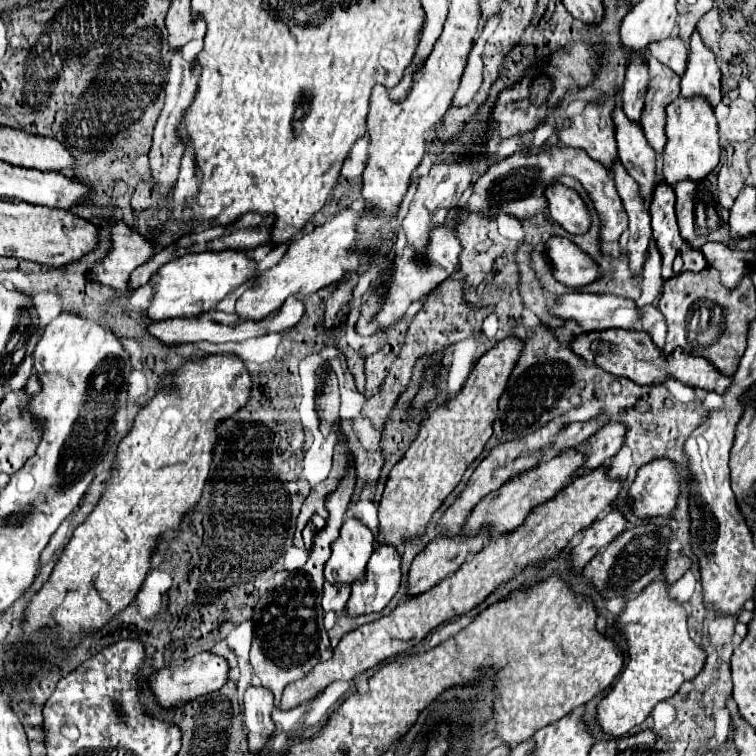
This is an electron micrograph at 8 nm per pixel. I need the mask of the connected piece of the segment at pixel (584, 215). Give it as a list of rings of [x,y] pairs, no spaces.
[[[557,181],[547,185],[545,199],[549,203],[551,219],[559,223],[567,233],[577,235],[589,229],[589,223],[591,223],[589,211],[575,189],[569,189]]]

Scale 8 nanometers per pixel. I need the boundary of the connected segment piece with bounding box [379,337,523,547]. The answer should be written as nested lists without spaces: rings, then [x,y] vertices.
[[[515,337],[499,341],[487,351],[473,367],[459,395],[449,399],[445,407],[437,407],[429,413],[417,439],[407,449],[405,457],[393,467],[385,493],[379,505],[379,541],[399,545],[403,539],[425,533],[431,515],[441,507],[445,497],[459,485],[465,469],[481,455],[487,439],[491,437],[491,425],[497,415],[497,401],[505,391],[507,379],[519,359],[523,343]]]

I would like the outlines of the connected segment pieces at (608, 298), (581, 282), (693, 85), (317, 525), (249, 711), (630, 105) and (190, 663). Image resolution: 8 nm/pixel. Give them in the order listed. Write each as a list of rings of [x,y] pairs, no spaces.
[[[567,293],[561,295],[555,301],[555,307],[547,307],[547,311],[559,319],[573,321],[581,327],[581,331],[591,333],[591,331],[603,331],[603,329],[631,329],[631,325],[641,317],[635,301],[625,299],[625,297],[617,297],[617,295],[591,295],[591,293]]]
[[[549,237],[545,241],[545,253],[551,263],[553,277],[571,289],[585,287],[599,277],[599,267],[591,257],[565,237]]]
[[[699,33],[691,37],[691,55],[687,71],[681,77],[681,95],[683,97],[705,97],[715,109],[721,103],[721,71],[715,61],[715,55],[703,45]]]
[[[315,515],[315,517],[311,519],[311,523],[303,530],[303,541],[307,551],[311,551],[311,547],[313,547],[313,537],[315,537],[321,529],[325,529],[325,519]]]
[[[249,687],[245,691],[245,703],[243,703],[243,715],[245,715],[245,727],[249,729],[249,749],[261,749],[269,735],[275,729],[275,723],[271,721],[271,713],[275,709],[273,695],[267,691],[267,687]]]
[[[635,55],[627,67],[627,75],[625,75],[625,85],[623,85],[623,113],[627,115],[627,119],[631,119],[633,123],[637,123],[641,119],[641,111],[643,111],[643,99],[645,99],[645,91],[647,91],[647,63],[639,63],[641,59]]]
[[[199,653],[199,655],[183,661],[181,665],[179,663],[169,665],[169,667],[163,667],[163,669],[151,673],[147,677],[147,683],[149,683],[149,689],[151,689],[153,697],[155,697],[155,703],[163,711],[169,711],[169,709],[185,707],[191,701],[221,689],[225,679],[227,679],[227,671],[229,671],[229,665],[227,665],[227,661],[223,657],[217,657],[213,653]]]

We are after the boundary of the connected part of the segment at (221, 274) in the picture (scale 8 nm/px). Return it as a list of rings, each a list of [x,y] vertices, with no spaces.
[[[203,251],[203,253],[189,253],[165,263],[157,271],[157,281],[151,297],[151,305],[147,307],[147,317],[153,321],[173,319],[173,317],[193,317],[203,311],[215,307],[227,293],[235,287],[243,285],[249,275],[253,275],[257,263],[249,259],[243,251]]]

